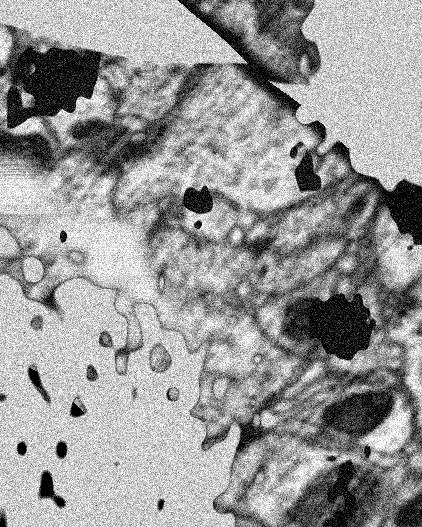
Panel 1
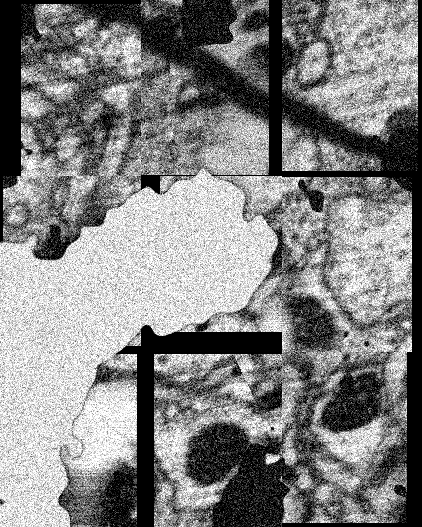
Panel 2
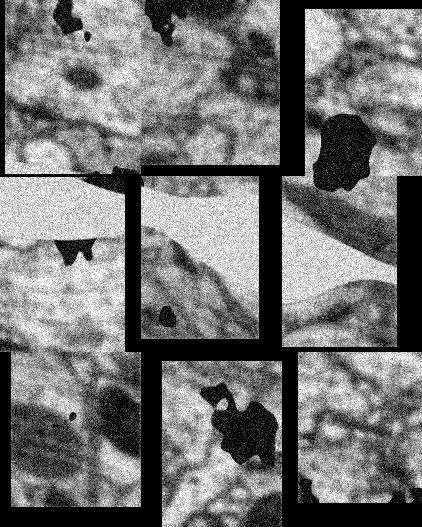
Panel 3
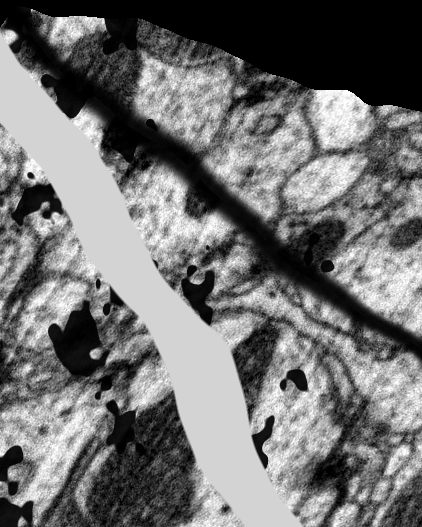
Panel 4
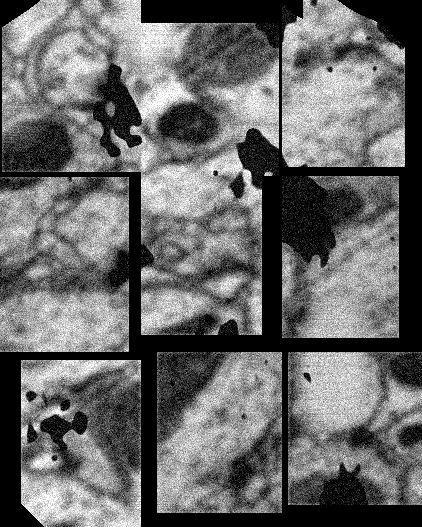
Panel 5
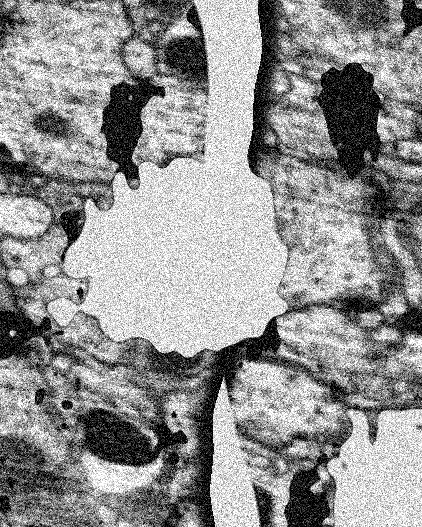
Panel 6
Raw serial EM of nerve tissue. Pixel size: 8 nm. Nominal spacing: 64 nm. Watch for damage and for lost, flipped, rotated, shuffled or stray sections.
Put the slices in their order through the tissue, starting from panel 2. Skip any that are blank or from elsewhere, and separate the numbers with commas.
2, 6, 1, 3, 5, 4

